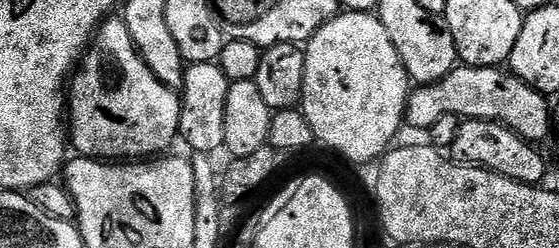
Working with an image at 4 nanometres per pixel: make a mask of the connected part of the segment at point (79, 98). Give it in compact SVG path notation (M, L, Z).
M108 17L99 24L81 66L69 80L66 114L69 116L70 146L74 150L76 147L79 150L76 152L85 159L139 161L144 157L159 157L168 150L166 147L174 139L180 138L181 99L176 88L166 87L157 81L157 77L153 77L153 69L149 69L149 65L145 65L139 56L139 51L133 45L133 37L129 37L129 29L119 17Z

